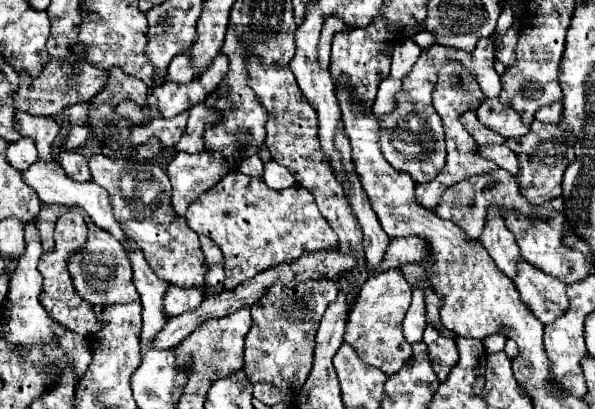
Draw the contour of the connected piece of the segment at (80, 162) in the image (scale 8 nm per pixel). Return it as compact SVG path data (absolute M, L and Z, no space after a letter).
M61 151L59 153L59 165L73 181L89 181L91 171L87 167L87 159L75 151Z

